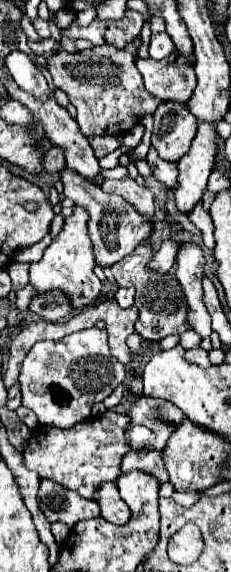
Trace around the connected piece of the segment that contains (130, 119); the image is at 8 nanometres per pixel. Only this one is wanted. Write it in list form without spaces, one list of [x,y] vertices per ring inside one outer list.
[[[136,37],[122,49],[122,65],[118,63],[94,63],[88,53],[68,53],[56,39],[42,39],[38,43],[30,41],[32,51],[46,59],[46,69],[50,71],[54,85],[66,91],[70,103],[76,107],[76,121],[84,137],[102,137],[102,135],[124,135],[132,131],[148,113],[154,113],[160,105],[160,99],[150,95],[142,83],[142,75],[136,71],[136,55],[142,39]]]

